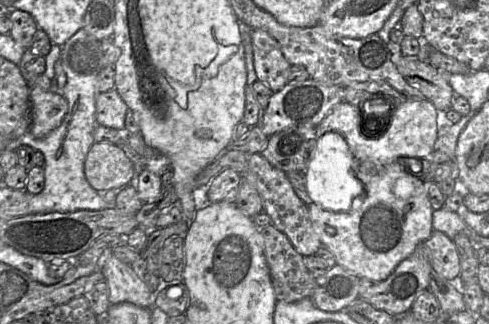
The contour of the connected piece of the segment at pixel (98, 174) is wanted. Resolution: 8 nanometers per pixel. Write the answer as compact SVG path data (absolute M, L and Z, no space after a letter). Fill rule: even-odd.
M108 142L94 143L85 159L85 177L97 191L135 185L135 167L124 149Z

